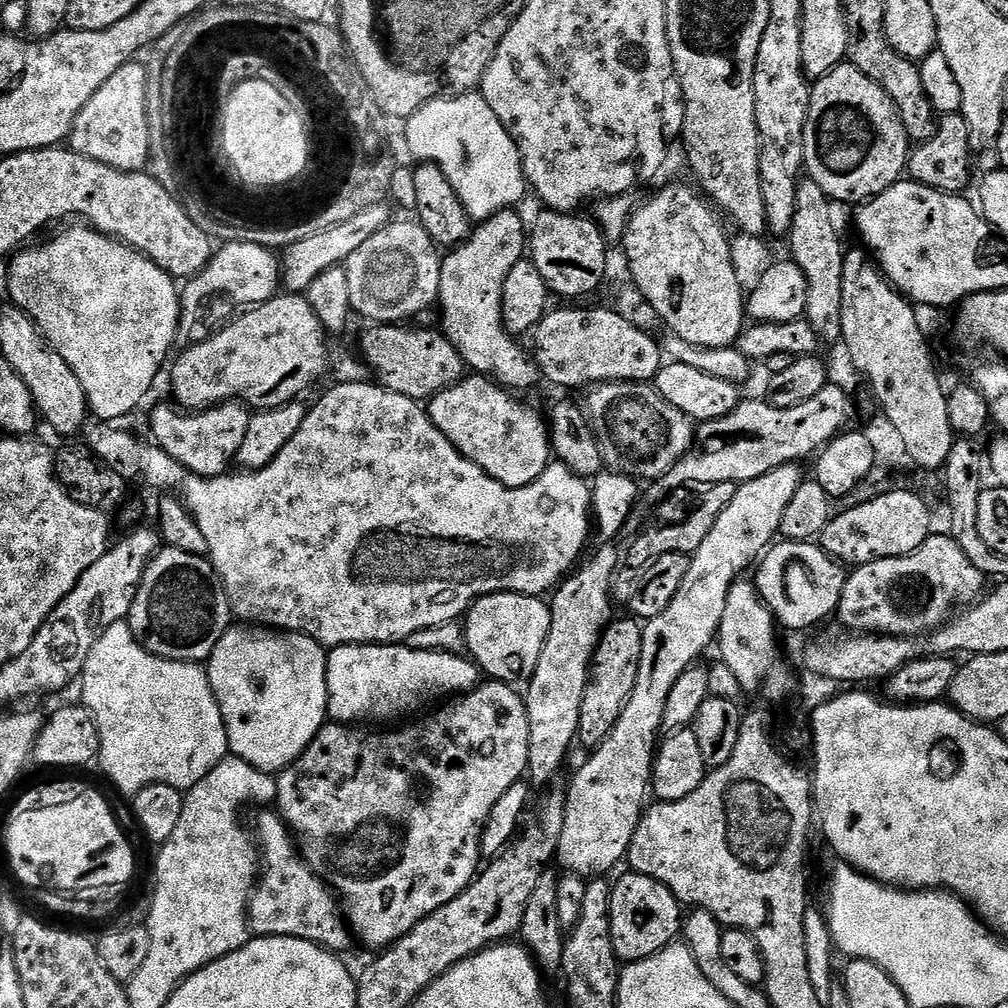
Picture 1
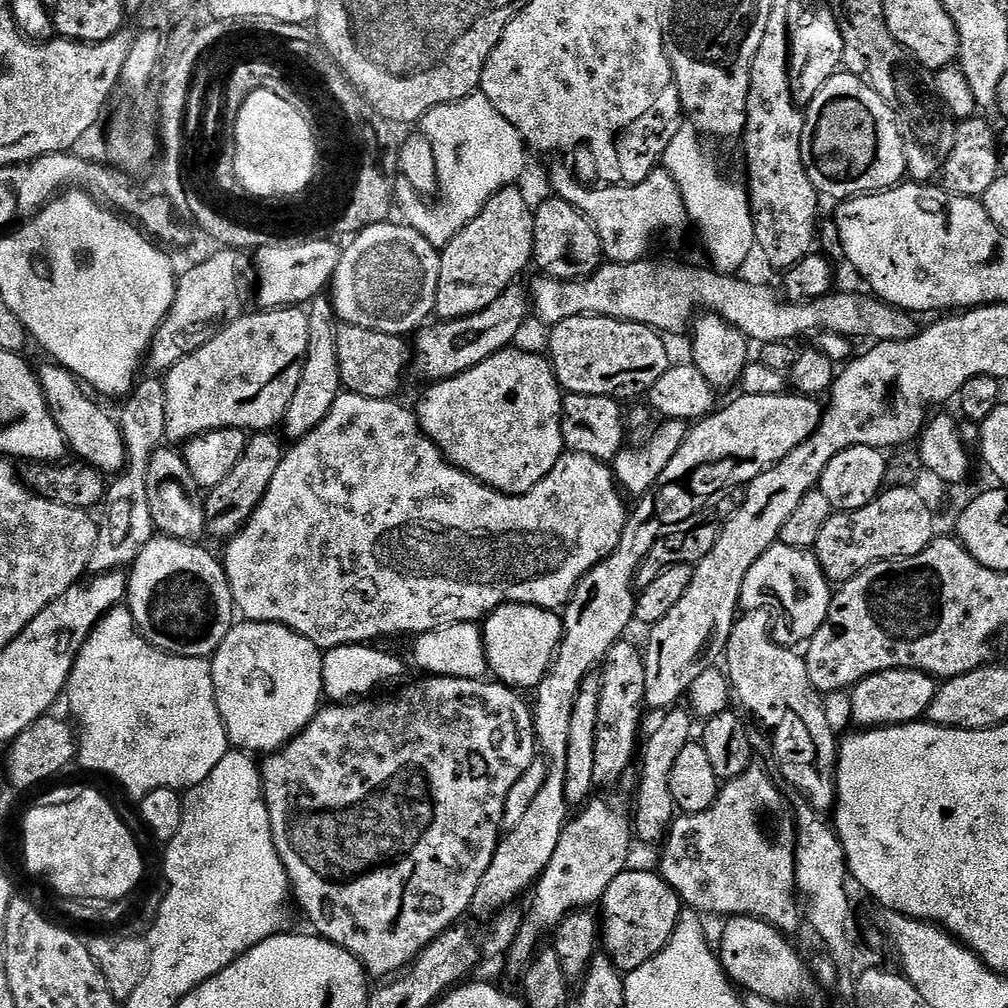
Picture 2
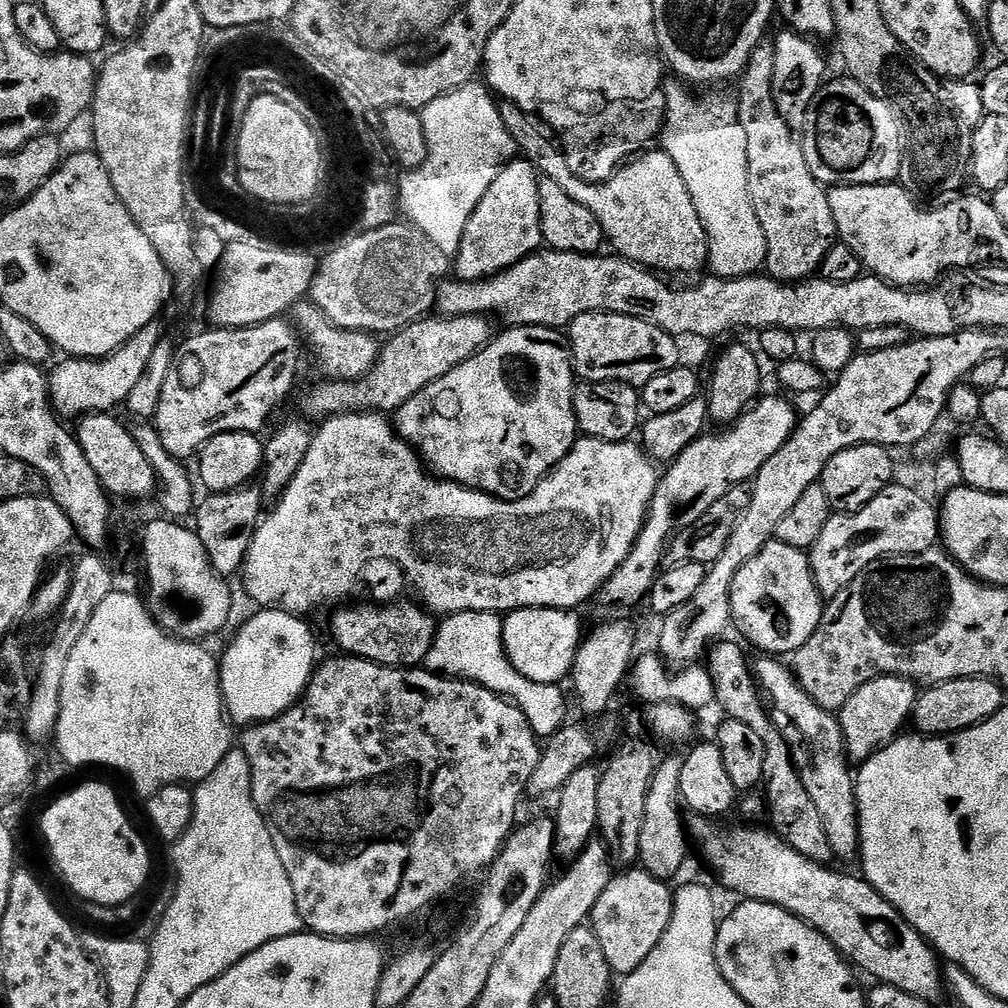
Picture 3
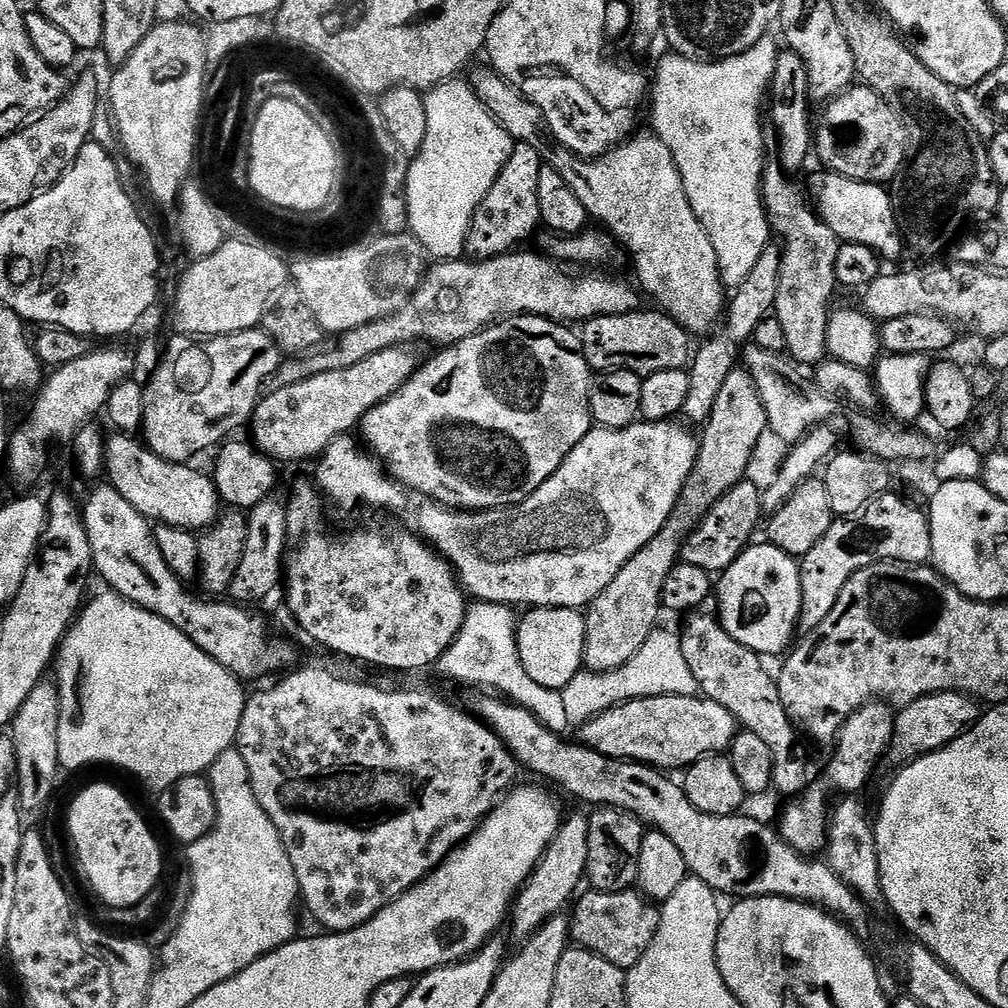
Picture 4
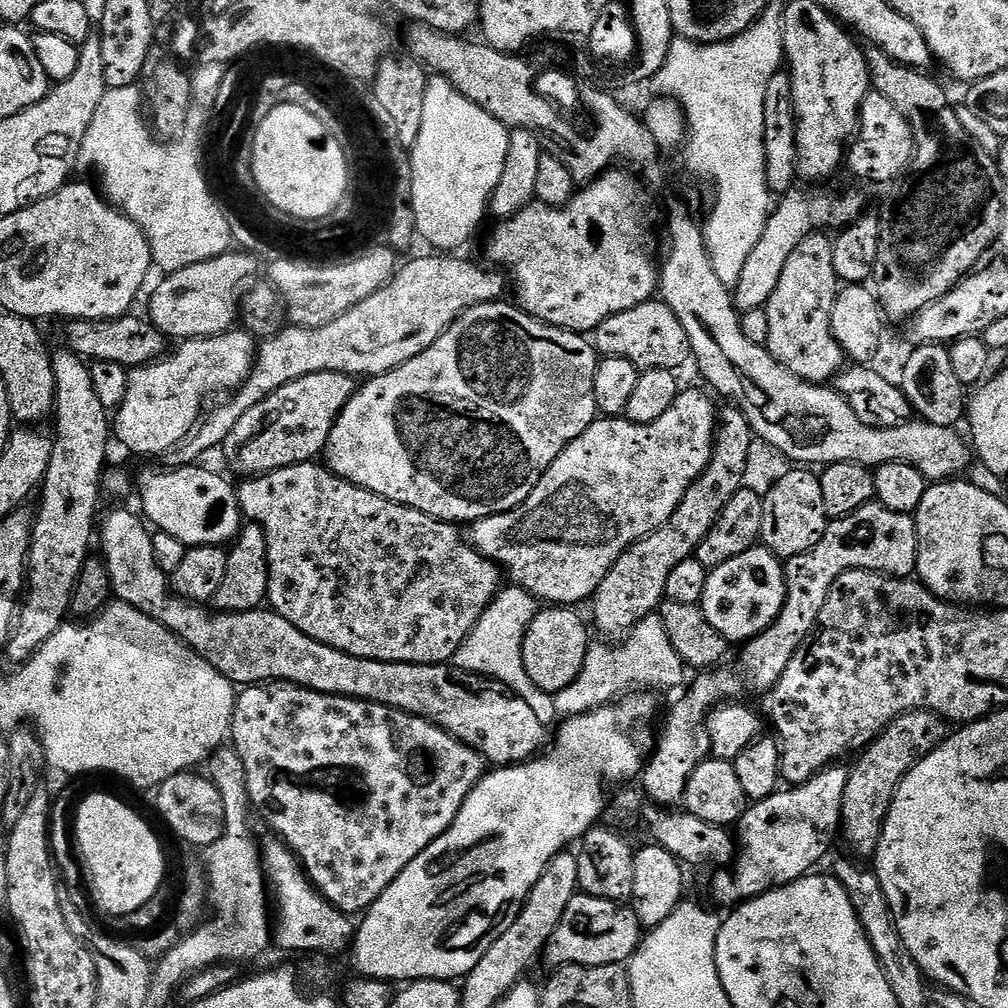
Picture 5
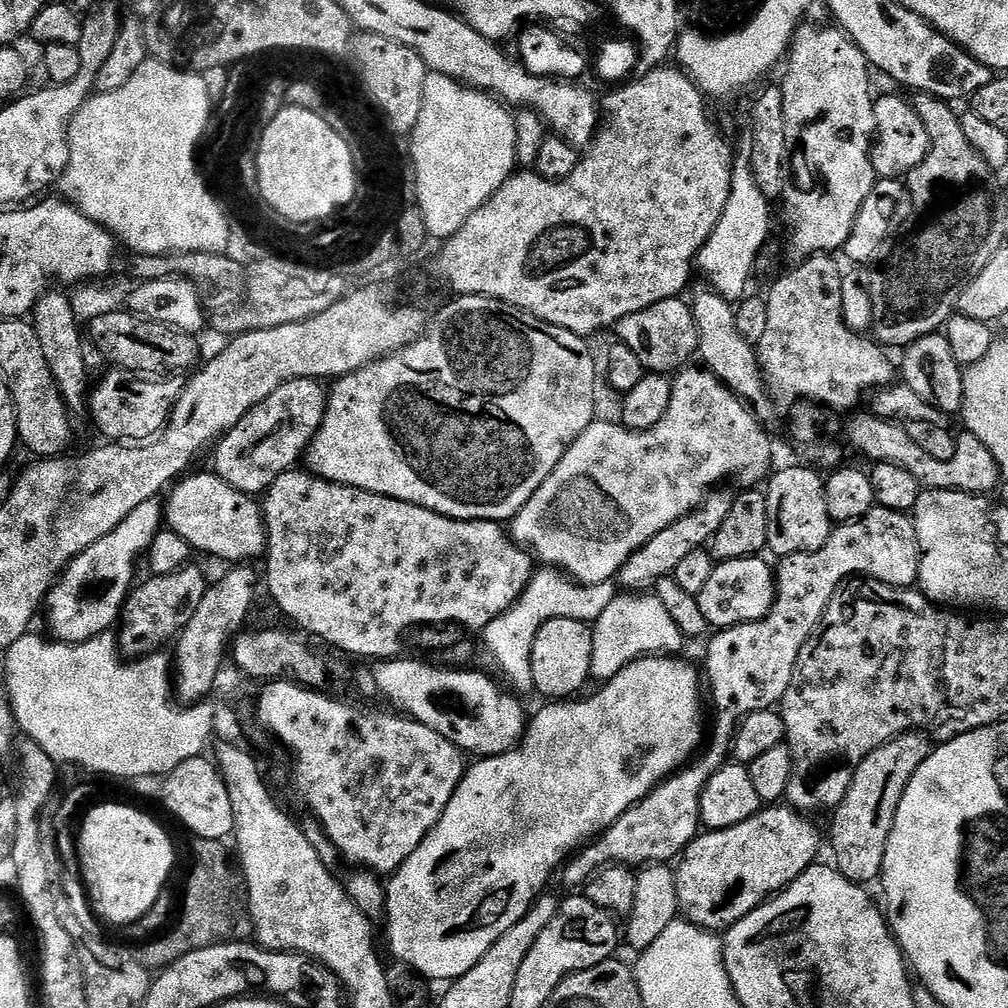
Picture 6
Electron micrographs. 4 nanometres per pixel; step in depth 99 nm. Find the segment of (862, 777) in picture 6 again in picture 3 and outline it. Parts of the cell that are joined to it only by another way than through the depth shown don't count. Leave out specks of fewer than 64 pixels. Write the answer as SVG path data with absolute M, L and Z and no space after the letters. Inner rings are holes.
M984 676L947 680L925 689L925 692L923 689L917 695L911 719L911 723L916 724L915 731L922 736L951 736L954 732L961 732L988 720L1006 704L1005 689L996 681L987 680Z

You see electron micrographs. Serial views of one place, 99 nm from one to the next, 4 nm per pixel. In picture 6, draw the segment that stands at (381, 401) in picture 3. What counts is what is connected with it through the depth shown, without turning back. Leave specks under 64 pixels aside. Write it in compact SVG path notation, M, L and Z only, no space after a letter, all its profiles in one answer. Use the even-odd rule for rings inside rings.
M294 379L280 386L254 410L248 411L237 426L220 438L215 475L239 492L267 492L284 472L291 471L297 465L298 458L305 455L316 436L327 404L327 391L322 387L317 380Z

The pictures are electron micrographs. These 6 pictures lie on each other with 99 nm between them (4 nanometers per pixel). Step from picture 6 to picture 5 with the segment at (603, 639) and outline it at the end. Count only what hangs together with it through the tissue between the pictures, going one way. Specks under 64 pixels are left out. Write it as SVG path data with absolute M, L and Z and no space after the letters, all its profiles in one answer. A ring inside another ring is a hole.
M659 615L647 616L628 633L623 642L617 644L620 644L617 648L607 648L604 644L589 643L584 665L576 681L553 695L557 717L584 716L599 708L615 705L621 698L637 690L676 688L680 683L685 683L684 659L680 657L678 650L674 650Z

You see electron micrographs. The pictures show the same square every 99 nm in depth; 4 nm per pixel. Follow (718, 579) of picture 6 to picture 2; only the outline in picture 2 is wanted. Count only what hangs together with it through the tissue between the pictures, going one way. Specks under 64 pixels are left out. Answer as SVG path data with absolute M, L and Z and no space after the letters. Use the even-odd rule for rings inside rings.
M777 542L754 562L754 566L750 566L750 574L746 574L742 582L740 608L749 612L767 612L775 640L780 644L800 646L811 640L822 622L826 622L833 595L833 585L824 577L815 551Z

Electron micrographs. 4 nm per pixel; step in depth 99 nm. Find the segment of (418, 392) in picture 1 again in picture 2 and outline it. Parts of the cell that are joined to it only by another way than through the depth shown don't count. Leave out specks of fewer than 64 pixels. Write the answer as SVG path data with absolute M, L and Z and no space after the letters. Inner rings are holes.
M341 323L338 327L338 366L347 391L362 398L390 400L403 386L404 375L410 372L410 344L403 336Z

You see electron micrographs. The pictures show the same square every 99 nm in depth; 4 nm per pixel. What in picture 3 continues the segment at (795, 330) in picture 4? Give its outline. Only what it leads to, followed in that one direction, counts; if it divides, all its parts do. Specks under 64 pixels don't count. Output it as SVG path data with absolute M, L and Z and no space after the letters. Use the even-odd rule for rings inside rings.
M762 42L750 54L748 64L744 67L744 74L739 77L739 84L738 111L742 131L746 134L748 189L754 214L758 214L762 234L766 234L768 251L766 272L773 280L803 282L819 269L826 254L832 251L832 245L837 239L836 223L830 210L825 185L818 183L814 174L810 174L810 166L806 166L803 143L799 139L792 140L794 130L788 125L786 118L778 114L778 106L774 102L774 43Z

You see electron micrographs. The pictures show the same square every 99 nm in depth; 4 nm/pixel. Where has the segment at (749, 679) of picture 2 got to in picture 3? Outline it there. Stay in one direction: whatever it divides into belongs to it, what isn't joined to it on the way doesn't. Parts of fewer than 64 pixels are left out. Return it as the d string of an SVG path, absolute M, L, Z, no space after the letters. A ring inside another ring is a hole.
M776 658L760 659L764 660L755 661L754 664L756 687L766 694L766 707L788 747L788 753L798 770L798 778L802 778L802 786L806 786L806 794L810 794L811 801L818 809L832 855L837 861L855 861L860 851L856 782L853 769L848 769L850 762L846 757L846 741L839 719L810 699L787 663Z

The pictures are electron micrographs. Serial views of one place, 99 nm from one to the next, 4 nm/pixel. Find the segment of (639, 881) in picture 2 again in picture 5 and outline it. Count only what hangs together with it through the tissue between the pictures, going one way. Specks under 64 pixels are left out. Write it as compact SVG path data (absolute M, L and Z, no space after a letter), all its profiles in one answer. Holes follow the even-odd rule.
M576 895L566 906L558 930L550 934L550 942L542 953L543 963L552 964L553 969L563 968L565 964L578 966L606 966L624 964L631 960L640 947L642 929L635 912L627 903L615 904L613 900L603 900L597 896Z

